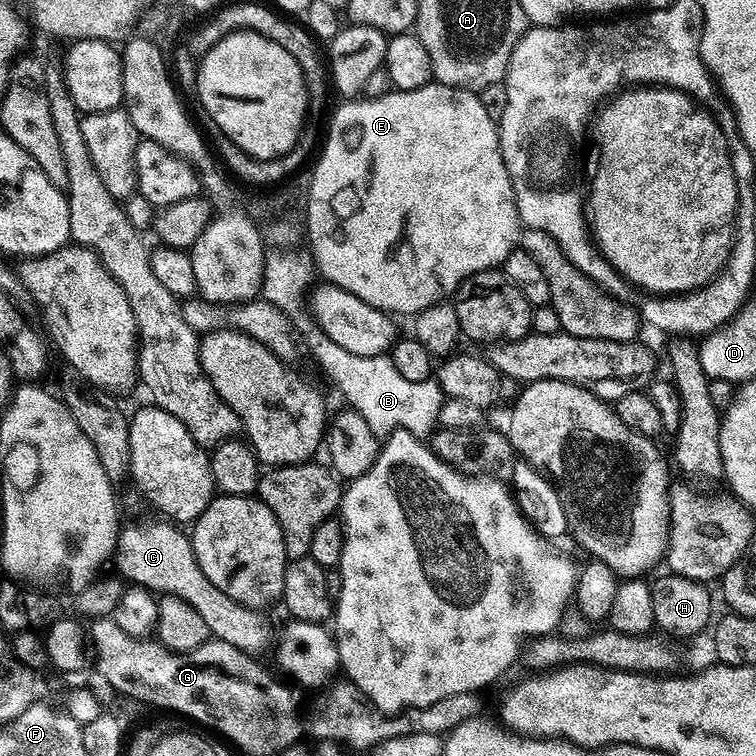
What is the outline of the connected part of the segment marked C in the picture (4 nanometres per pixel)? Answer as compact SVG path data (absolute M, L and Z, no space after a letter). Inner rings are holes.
M164 518L156 520L136 520L133 524L125 523L116 539L114 551L115 571L129 585L147 588L153 594L177 596L182 602L190 602L194 610L206 622L209 633L222 642L230 642L238 650L249 654L260 654L273 639L272 628L263 611L253 610L234 602L206 574L202 574L202 566L198 566L198 558L192 549L192 541L184 536L175 523Z

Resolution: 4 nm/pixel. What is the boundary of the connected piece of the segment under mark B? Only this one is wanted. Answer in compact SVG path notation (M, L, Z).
M305 311L295 313L294 328L301 337L306 336L313 358L320 364L323 372L332 378L344 396L344 402L366 419L370 430L377 438L386 438L398 428L406 429L421 438L435 431L438 410L444 401L440 384L435 379L411 382L396 371L387 355L368 356L350 353L327 338Z

